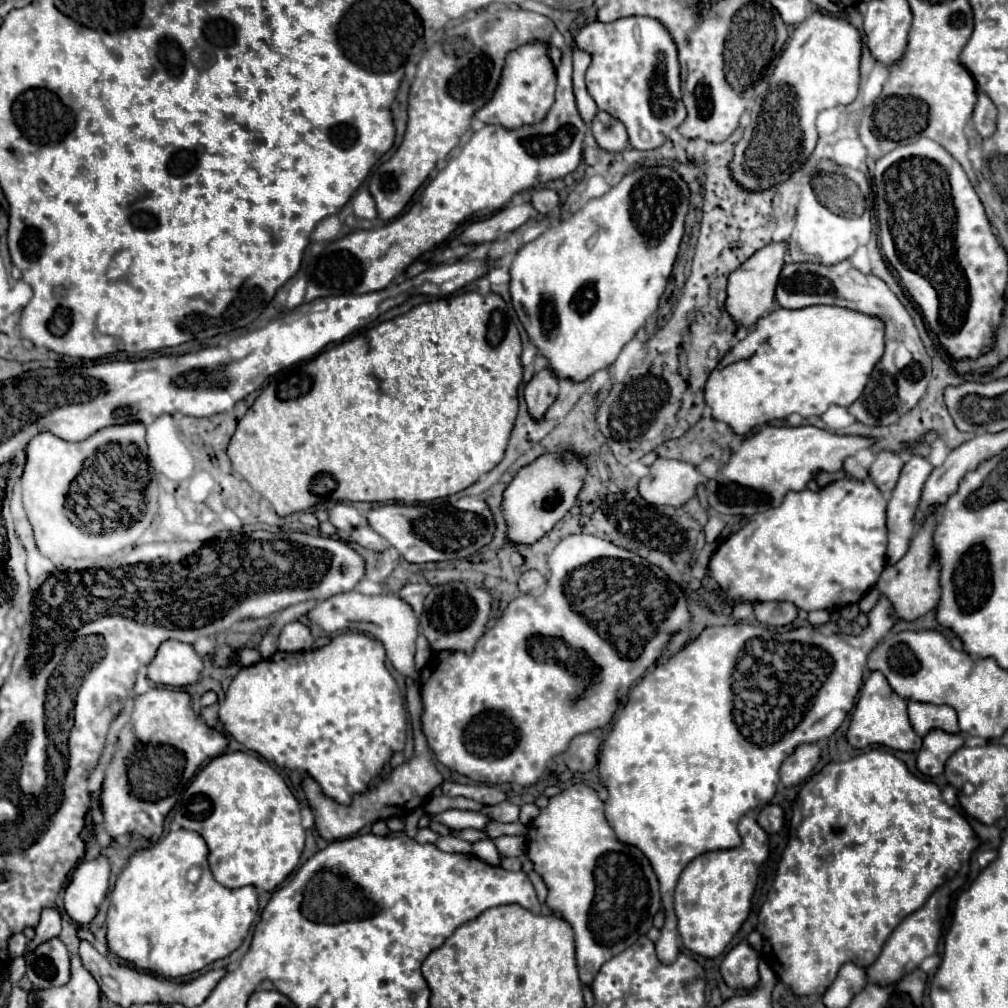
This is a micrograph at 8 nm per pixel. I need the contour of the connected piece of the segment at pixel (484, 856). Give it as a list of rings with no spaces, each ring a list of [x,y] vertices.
[[[485,838],[485,840],[475,842],[475,844],[473,844],[473,854],[475,854],[477,858],[481,858],[483,862],[491,864],[491,866],[497,866],[499,860],[501,860],[499,850],[497,850],[497,846],[495,846],[495,842],[493,842],[491,838]]]

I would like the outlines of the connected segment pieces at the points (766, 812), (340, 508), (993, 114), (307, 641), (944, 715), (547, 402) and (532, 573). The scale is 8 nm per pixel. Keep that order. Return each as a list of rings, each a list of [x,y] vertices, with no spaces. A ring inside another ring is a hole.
[[[767,804],[757,818],[758,824],[767,832],[779,832],[783,826],[783,808],[779,804]]]
[[[339,502],[329,510],[329,522],[337,530],[343,530],[347,534],[351,534],[357,526],[367,526],[365,516],[353,504],[345,504],[345,502]]]
[[[979,94],[979,100],[977,100],[977,106],[973,110],[973,126],[975,130],[983,136],[983,138],[989,138],[995,130],[997,130],[997,108],[993,106],[991,98],[987,94]]]
[[[289,622],[279,636],[279,650],[283,652],[301,652],[315,646],[315,636],[301,622]]]
[[[907,702],[909,718],[919,736],[925,736],[933,728],[941,728],[945,732],[959,732],[957,714],[951,706],[935,706],[925,702]]]
[[[541,370],[537,376],[533,376],[533,380],[525,386],[525,402],[529,408],[529,416],[539,422],[547,408],[555,402],[557,396],[557,388],[559,388],[559,380],[551,374],[551,370]]]
[[[529,570],[529,572],[525,572],[521,578],[519,578],[519,590],[521,592],[533,592],[533,590],[537,590],[537,588],[541,588],[541,586],[545,586],[545,578],[543,578],[543,574],[541,572],[537,572],[537,570]]]

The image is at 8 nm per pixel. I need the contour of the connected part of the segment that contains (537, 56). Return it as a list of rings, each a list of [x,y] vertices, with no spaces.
[[[525,44],[507,56],[507,66],[501,76],[501,84],[495,96],[475,114],[485,124],[501,124],[505,128],[519,128],[523,124],[541,122],[553,104],[555,94],[555,68],[547,56],[547,44]]]

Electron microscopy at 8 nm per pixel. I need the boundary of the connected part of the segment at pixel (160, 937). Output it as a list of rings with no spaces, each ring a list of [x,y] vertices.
[[[171,830],[169,834],[165,834],[157,844],[149,846],[149,848],[141,848],[141,850],[135,850],[125,868],[121,870],[117,882],[115,882],[115,888],[111,892],[111,906],[109,906],[109,912],[106,916],[106,939],[109,944],[109,950],[113,954],[117,954],[119,958],[131,962],[137,970],[143,970],[143,972],[149,972],[149,974],[155,974],[155,976],[163,976],[163,978],[179,978],[179,976],[187,976],[187,974],[193,974],[193,972],[199,972],[203,970],[207,964],[219,960],[219,958],[225,958],[229,956],[233,950],[237,950],[243,942],[243,938],[247,936],[253,920],[257,918],[257,890],[253,886],[243,886],[243,888],[235,888],[235,890],[229,890],[229,888],[223,888],[211,874],[209,870],[209,862],[207,862],[207,856],[209,856],[209,848],[205,844],[205,840],[197,834],[197,832],[189,832],[189,830]]]

